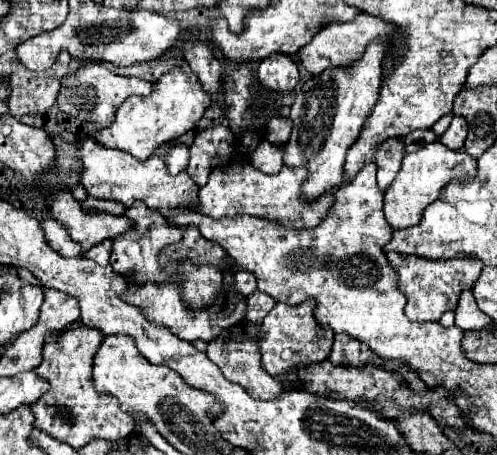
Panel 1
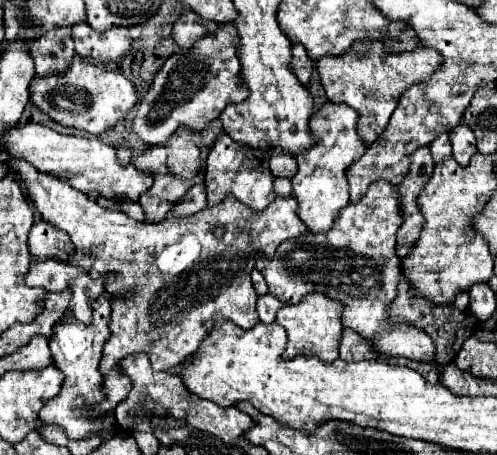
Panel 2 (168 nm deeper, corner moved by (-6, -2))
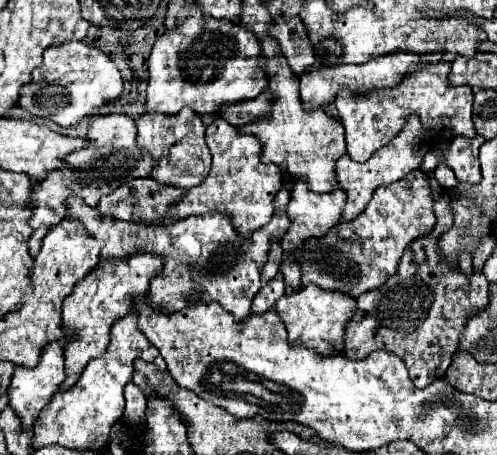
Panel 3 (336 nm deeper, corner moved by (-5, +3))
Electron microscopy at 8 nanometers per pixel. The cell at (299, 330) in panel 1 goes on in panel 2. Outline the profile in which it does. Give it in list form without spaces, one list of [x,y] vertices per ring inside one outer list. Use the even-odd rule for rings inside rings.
[[[321,293],[305,295],[297,305],[285,305],[277,313],[277,323],[287,331],[289,343],[283,353],[283,359],[293,359],[297,355],[315,355],[321,361],[339,359],[339,341],[341,341],[341,313],[343,303],[329,299]]]

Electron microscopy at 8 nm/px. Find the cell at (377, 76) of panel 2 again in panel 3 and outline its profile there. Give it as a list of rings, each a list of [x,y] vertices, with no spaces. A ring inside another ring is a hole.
[[[450,62],[418,64],[414,72],[406,74],[406,78],[402,78],[402,82],[398,82],[392,88],[376,88],[368,92],[352,92],[348,88],[342,88],[334,102],[346,130],[348,156],[356,162],[366,162],[378,148],[386,146],[398,134],[404,118],[410,112],[416,112],[426,128],[448,128],[454,136],[474,136],[476,130],[472,124],[472,88],[450,88],[446,84],[450,66]]]

